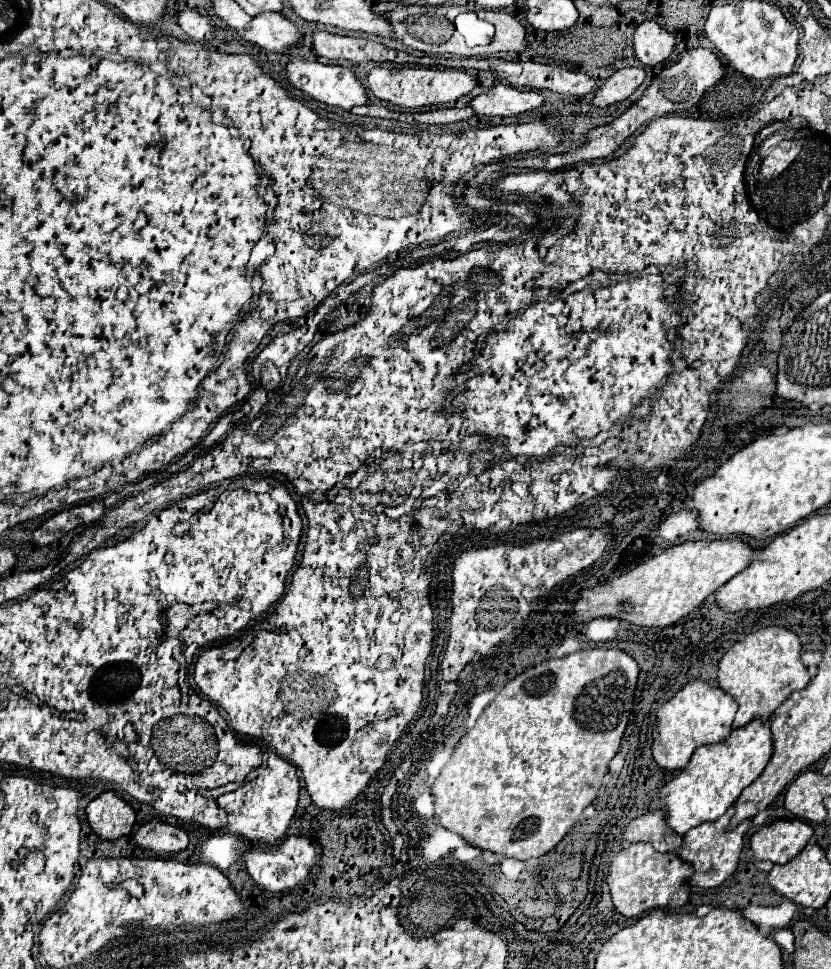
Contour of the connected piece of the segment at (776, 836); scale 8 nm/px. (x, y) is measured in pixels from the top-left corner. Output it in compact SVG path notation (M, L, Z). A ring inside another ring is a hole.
M793 818L793 820L777 820L769 826L759 828L753 836L751 836L751 850L755 854L757 860L769 860L773 864L787 864L791 858L795 858L813 838L813 826L805 820Z

